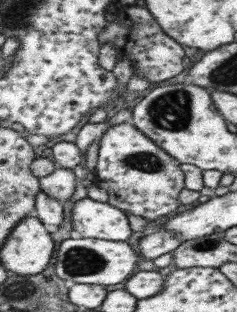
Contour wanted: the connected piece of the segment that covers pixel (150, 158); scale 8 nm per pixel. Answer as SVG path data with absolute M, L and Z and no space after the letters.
M132 120L109 127L101 136L95 183L110 197L108 201L132 215L162 221L182 207L180 193L186 189L180 160L156 144Z

